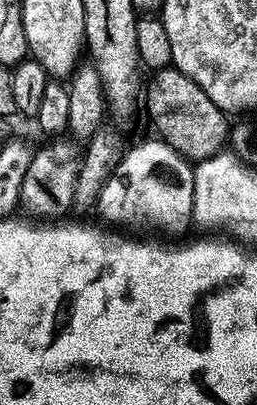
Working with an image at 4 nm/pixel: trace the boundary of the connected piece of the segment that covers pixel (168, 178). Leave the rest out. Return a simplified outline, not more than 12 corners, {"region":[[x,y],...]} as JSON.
{"region":[[131,143],[96,208],[114,224],[191,227],[194,164]]}

